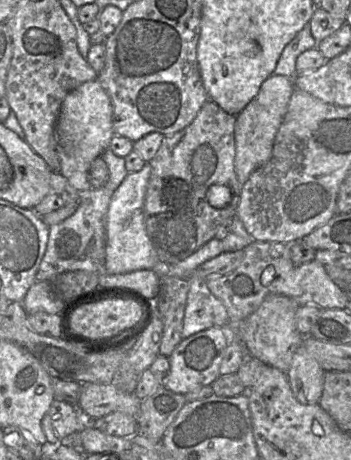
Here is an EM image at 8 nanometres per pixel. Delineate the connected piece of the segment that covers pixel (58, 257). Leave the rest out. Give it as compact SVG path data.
M110 149L101 155L108 167L109 179L100 188L79 193L78 208L73 215L59 224L49 227L46 252L36 274L36 281L52 281L57 275L68 271L100 272L104 269L106 255L106 219L114 191L128 174L125 159Z

